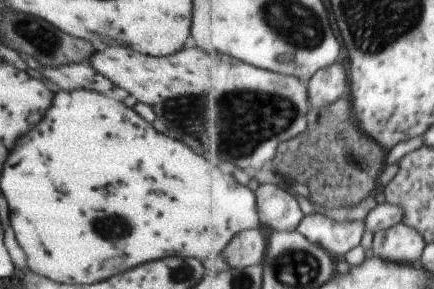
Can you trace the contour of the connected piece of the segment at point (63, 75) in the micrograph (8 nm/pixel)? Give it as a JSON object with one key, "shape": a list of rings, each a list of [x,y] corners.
{"shape":[[[71,63],[60,67],[44,67],[40,71],[52,86],[63,91],[83,89],[111,96],[114,84],[87,63]]]}

